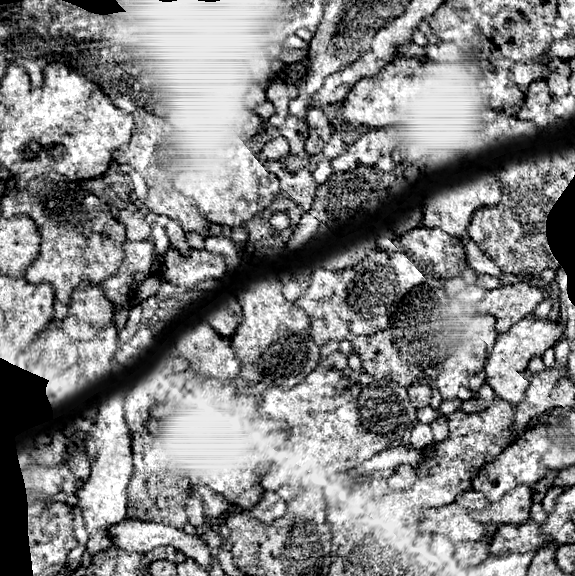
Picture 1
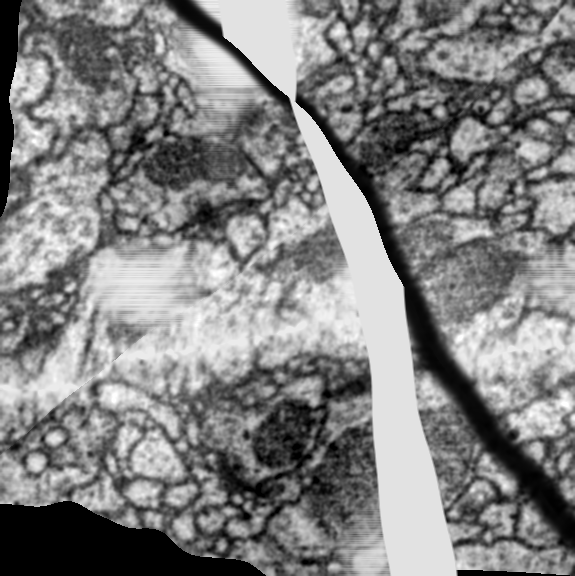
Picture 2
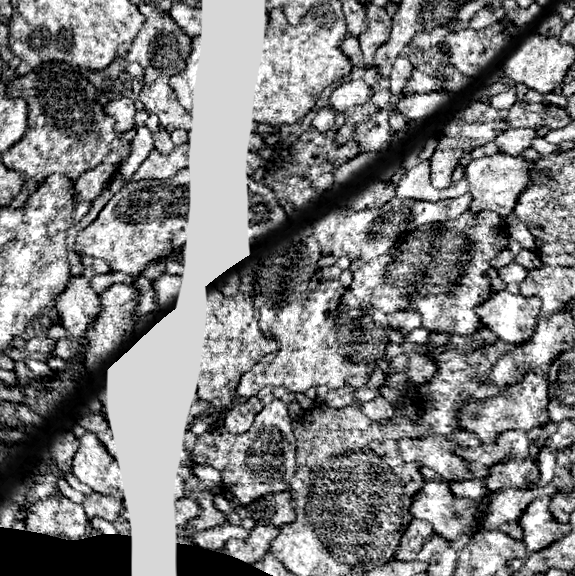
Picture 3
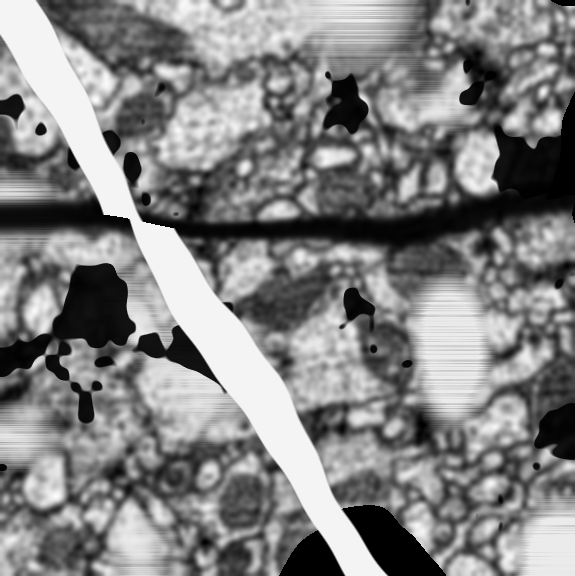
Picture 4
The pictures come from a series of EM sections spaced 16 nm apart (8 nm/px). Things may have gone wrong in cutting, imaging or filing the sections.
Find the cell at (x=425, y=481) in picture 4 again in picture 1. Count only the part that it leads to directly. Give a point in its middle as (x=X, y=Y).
(x=455, y=521)

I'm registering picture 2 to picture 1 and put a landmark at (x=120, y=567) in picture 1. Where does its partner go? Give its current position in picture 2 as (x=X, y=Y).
(x=89, y=424)

